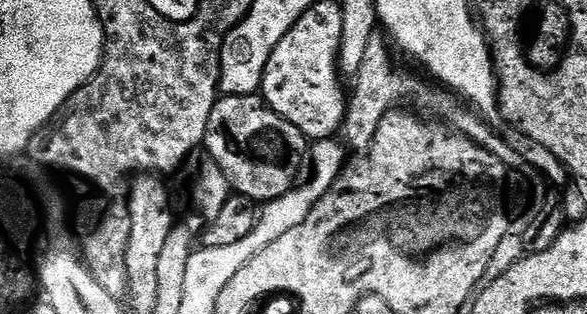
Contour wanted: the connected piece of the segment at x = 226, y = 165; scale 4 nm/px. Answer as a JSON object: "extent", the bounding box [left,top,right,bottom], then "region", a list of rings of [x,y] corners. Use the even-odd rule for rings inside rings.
{"extent":[205,95,308,205],"region":[[[222,95],[212,109],[205,150],[215,159],[237,194],[263,205],[288,193],[299,182],[308,158],[308,140],[296,125],[276,113],[256,95]]]}

